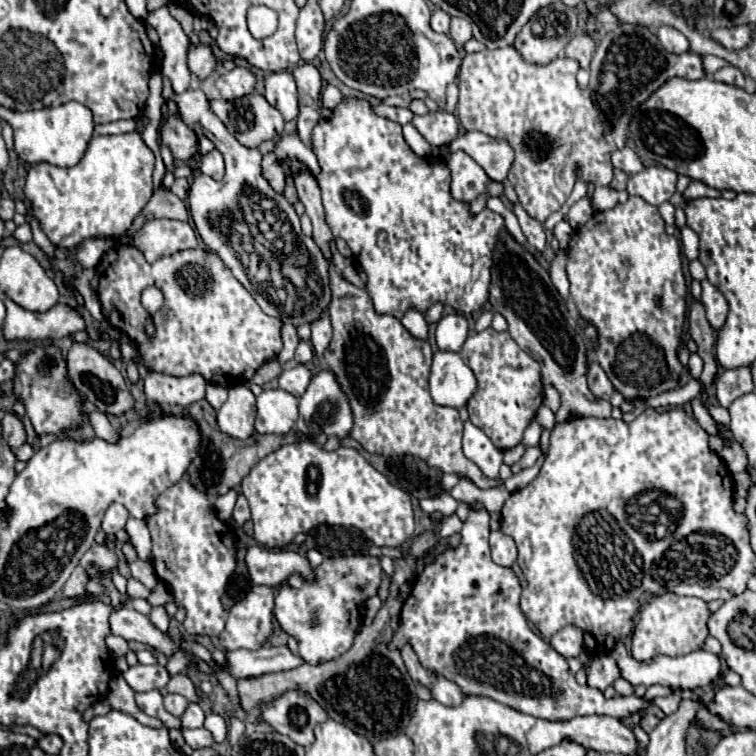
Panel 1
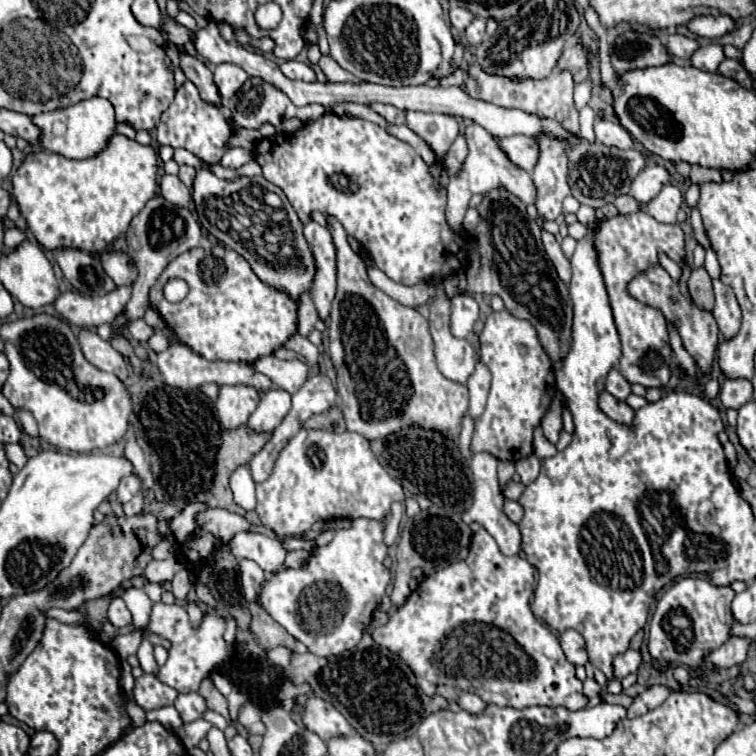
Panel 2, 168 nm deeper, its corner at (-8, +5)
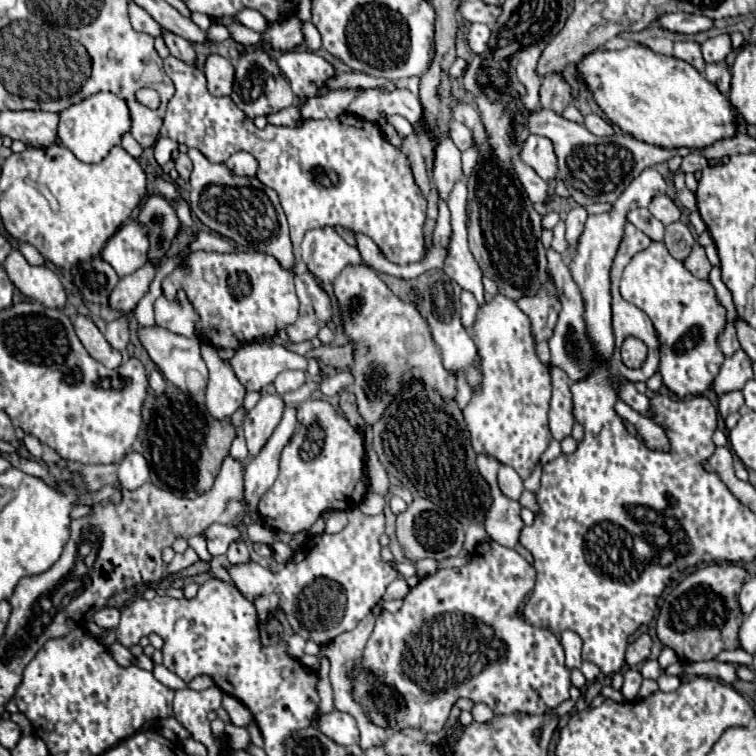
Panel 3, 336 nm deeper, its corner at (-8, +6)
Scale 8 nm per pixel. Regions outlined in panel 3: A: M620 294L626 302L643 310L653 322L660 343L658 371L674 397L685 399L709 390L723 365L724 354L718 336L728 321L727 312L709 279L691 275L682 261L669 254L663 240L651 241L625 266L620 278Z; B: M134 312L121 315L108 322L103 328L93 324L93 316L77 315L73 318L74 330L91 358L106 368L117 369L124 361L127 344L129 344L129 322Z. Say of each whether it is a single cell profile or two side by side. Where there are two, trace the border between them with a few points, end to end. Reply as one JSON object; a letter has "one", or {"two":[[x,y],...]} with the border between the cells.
{"A":"one","B":{"two":[[102,328],[104,338],[123,354]]}}

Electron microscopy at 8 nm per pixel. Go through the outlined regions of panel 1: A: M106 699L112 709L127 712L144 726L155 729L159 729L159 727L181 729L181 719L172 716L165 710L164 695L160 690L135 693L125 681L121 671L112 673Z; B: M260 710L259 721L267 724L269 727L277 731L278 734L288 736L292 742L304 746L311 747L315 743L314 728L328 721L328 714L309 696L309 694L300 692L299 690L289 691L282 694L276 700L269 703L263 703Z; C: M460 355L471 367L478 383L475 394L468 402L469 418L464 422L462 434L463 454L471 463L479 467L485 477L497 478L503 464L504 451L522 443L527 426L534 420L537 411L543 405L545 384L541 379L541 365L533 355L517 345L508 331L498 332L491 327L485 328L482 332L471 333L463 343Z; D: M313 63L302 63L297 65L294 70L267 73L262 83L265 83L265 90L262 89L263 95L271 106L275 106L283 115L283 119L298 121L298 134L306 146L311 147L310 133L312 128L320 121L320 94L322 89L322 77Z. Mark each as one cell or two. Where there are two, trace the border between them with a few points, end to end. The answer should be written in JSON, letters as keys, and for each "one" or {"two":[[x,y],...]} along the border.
{"A":{"two":[[136,693],[133,696],[136,705],[147,714],[156,717],[165,726]]},"B":"one","C":{"two":[[468,420],[476,425],[495,446],[503,451]]},"D":{"two":[[293,70],[293,77],[297,88],[298,114],[296,119]]}}

